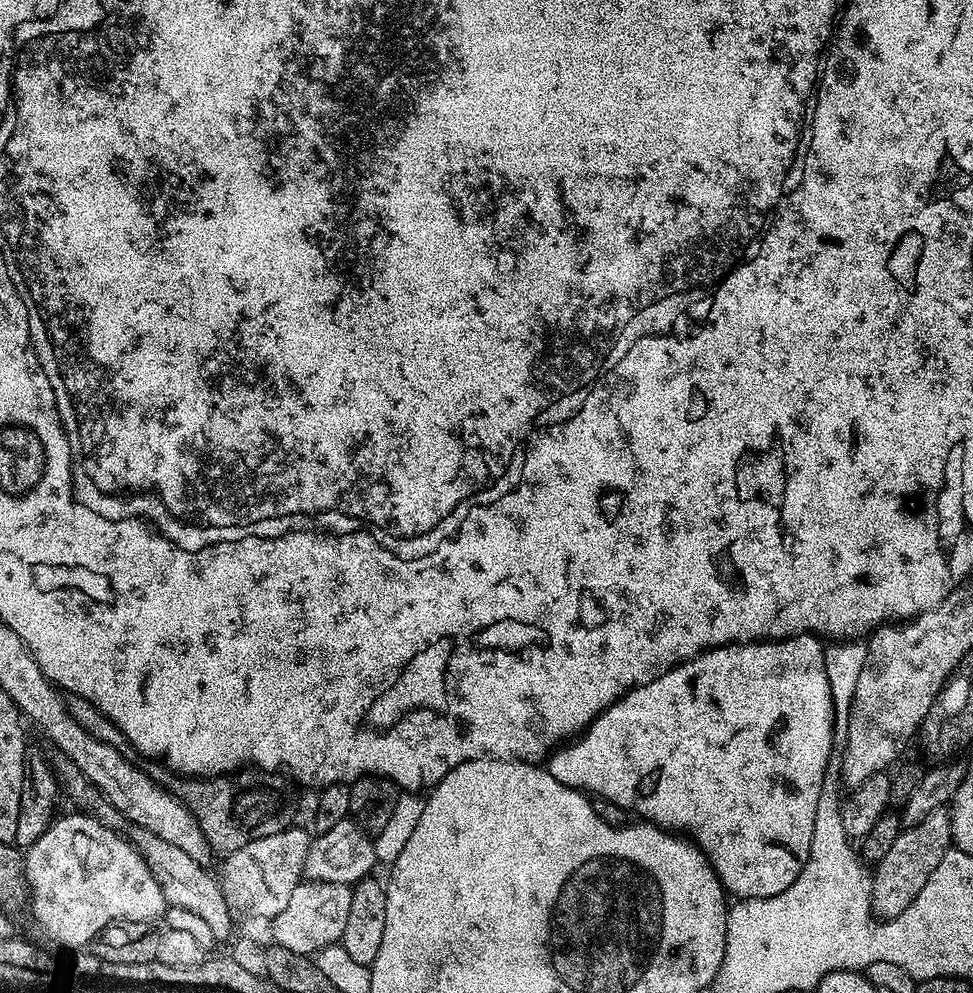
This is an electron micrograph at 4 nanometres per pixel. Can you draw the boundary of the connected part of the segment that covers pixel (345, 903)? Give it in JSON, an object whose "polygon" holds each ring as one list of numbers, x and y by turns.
{"polygon":[[305,879,294,890,294,894,290,894,286,910,282,910,282,914,270,921,271,939,286,946,286,950,294,950,294,954,303,956,312,956,329,948,331,944,340,943,342,930,346,930,346,914,350,914,351,897,349,885]]}

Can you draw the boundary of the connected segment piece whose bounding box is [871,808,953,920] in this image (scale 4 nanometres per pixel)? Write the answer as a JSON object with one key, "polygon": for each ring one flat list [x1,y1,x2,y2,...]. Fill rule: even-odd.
{"polygon":[[944,808,934,810,918,822,918,826,904,828,894,838,894,846,890,846,886,858,875,865,872,877,872,910,877,917,892,920,914,902,914,898,926,886,926,878,934,874,934,866,942,862,942,858,953,847,952,817]]}

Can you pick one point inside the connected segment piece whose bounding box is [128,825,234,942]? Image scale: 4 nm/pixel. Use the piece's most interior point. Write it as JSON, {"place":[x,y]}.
{"place":[185,884]}

